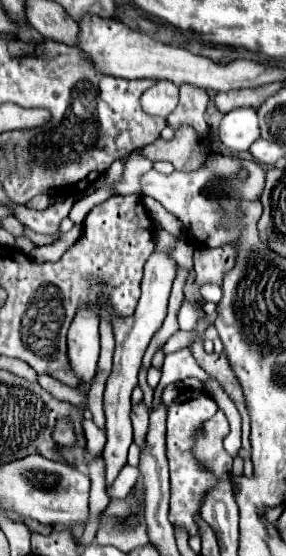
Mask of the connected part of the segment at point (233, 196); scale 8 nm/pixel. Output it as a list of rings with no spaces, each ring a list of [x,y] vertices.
[[[211,153],[205,163],[195,169],[195,171],[173,171],[171,175],[163,175],[157,173],[155,169],[151,169],[147,175],[141,177],[141,187],[143,193],[157,199],[169,213],[173,213],[183,227],[187,229],[189,239],[193,239],[199,247],[219,247],[225,243],[237,243],[241,237],[241,227],[239,227],[239,219],[243,217],[243,211],[239,209],[239,201],[259,201],[261,193],[263,193],[263,185],[265,185],[265,169],[255,163],[255,161],[243,161],[237,157],[227,157],[227,155],[217,155]]]

